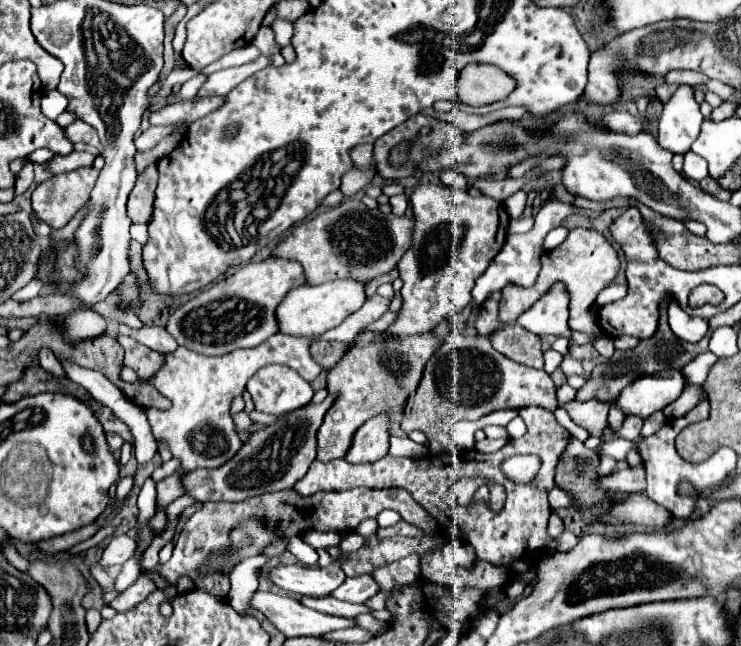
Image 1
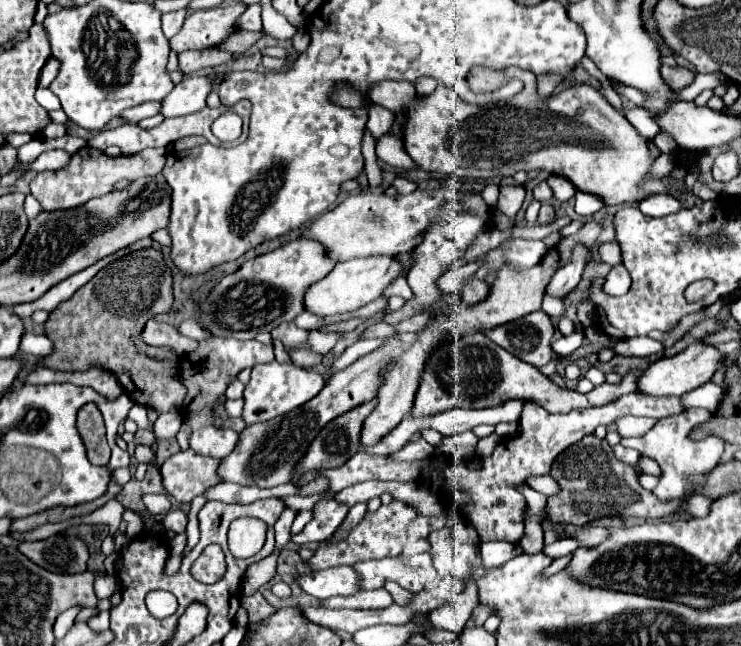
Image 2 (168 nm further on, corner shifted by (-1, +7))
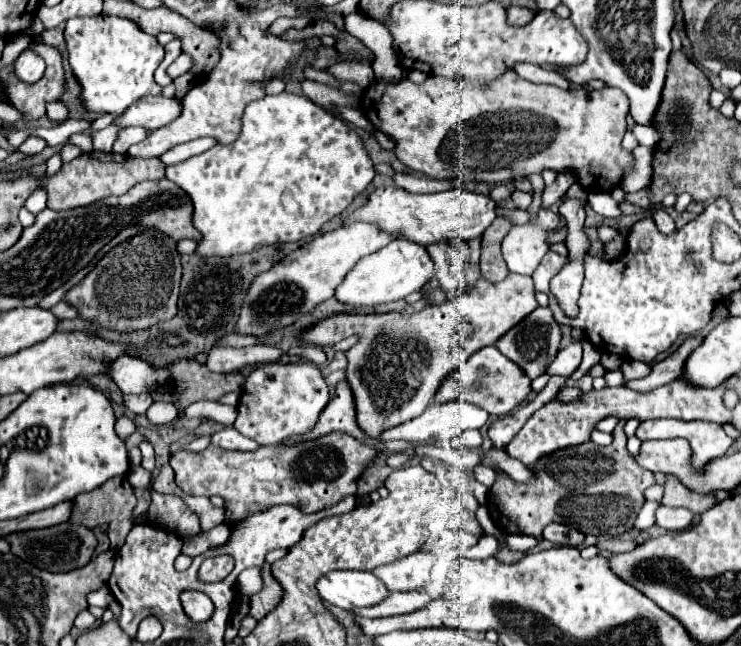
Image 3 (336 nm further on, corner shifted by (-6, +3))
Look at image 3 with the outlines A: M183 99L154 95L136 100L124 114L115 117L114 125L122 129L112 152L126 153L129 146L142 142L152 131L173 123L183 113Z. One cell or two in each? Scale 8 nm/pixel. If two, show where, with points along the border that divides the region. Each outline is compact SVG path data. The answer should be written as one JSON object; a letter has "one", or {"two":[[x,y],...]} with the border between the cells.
{"A":{"two":[[122,129],[127,126],[143,126],[151,131]]}}

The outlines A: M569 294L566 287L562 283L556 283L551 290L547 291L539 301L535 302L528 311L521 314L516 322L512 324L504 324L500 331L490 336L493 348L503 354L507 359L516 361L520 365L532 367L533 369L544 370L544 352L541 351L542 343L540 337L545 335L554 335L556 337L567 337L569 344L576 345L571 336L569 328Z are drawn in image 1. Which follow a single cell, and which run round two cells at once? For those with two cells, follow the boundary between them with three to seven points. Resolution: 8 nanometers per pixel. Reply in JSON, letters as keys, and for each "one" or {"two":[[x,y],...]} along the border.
{"A":{"two":[[516,321],[520,326],[539,337]]}}

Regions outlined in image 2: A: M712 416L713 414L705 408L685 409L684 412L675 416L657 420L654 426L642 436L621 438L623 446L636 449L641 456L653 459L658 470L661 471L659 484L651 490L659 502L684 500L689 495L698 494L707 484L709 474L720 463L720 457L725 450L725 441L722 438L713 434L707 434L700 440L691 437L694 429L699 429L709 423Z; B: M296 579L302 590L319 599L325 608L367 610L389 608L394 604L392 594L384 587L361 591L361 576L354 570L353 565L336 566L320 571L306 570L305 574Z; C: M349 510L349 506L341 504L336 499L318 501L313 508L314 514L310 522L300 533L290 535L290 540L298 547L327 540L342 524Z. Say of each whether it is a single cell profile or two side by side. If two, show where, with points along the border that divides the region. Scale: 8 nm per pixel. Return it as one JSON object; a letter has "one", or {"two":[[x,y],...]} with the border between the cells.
{"A":"one","B":{"two":[[360,592],[353,595],[333,595],[321,601]]},"C":"one"}

